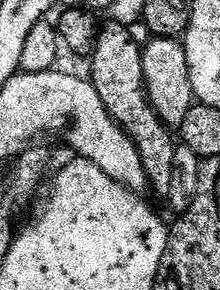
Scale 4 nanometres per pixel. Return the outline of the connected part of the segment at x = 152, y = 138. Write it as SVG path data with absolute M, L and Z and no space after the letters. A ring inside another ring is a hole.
M110 20L99 29L94 56L89 63L89 81L94 83L96 92L100 92L100 100L108 108L108 112L116 120L116 124L136 144L140 152L140 160L144 160L146 181L159 196L165 196L168 188L172 188L172 156L176 138L171 127L162 123L162 118L154 111L150 102L150 94L146 90L146 77L142 63L143 47L132 40L130 27L121 26Z

